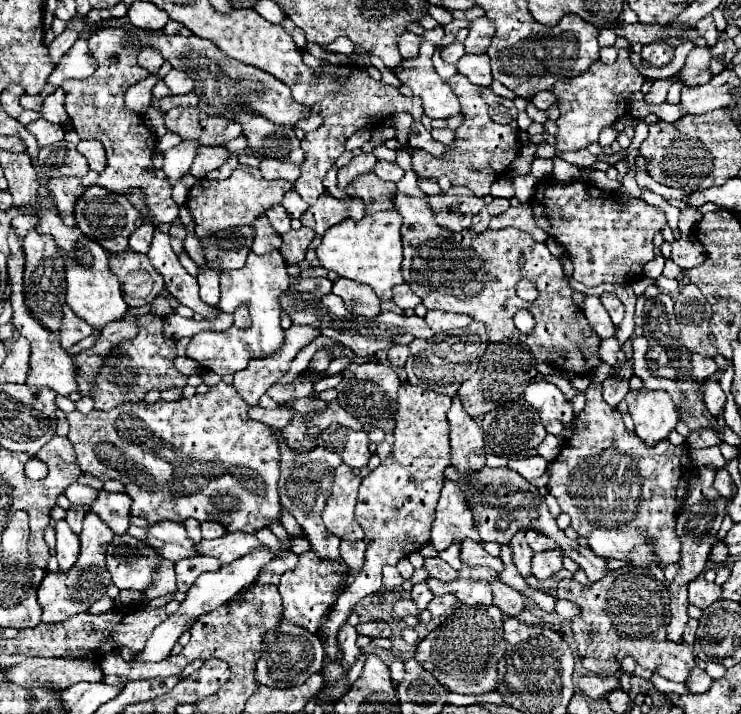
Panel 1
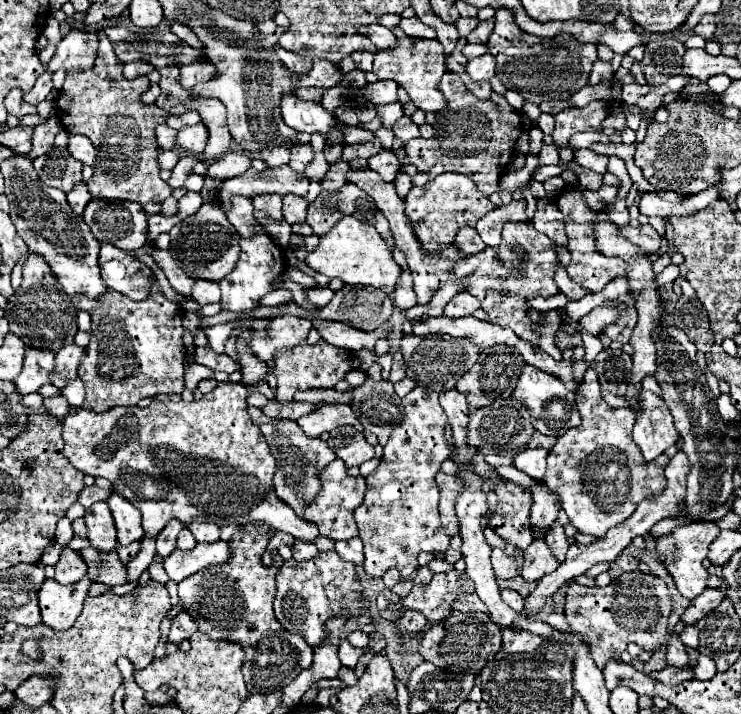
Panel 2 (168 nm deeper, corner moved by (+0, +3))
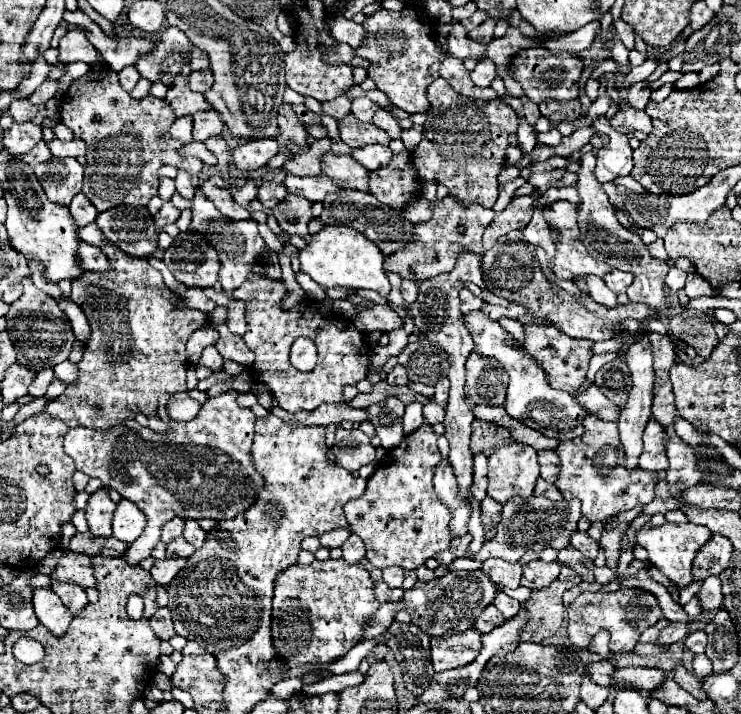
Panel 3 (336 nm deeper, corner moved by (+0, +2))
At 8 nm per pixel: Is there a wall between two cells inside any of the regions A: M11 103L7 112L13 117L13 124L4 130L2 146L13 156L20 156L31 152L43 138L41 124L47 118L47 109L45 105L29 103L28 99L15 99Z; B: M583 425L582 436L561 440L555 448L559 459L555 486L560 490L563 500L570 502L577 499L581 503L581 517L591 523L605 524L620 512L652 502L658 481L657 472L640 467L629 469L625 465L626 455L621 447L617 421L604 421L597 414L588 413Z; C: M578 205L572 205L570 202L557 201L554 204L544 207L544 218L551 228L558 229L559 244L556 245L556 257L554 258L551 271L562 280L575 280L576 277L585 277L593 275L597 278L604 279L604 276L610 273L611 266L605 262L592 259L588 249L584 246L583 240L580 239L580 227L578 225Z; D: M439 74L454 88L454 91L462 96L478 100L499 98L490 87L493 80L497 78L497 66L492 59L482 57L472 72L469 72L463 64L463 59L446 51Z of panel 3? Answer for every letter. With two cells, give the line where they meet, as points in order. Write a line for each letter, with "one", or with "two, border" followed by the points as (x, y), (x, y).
A: two, border (13, 123), (29, 121), (40, 125)
B: one
C: one
D: two, border (470, 72), (469, 78), (476, 86), (489, 87)

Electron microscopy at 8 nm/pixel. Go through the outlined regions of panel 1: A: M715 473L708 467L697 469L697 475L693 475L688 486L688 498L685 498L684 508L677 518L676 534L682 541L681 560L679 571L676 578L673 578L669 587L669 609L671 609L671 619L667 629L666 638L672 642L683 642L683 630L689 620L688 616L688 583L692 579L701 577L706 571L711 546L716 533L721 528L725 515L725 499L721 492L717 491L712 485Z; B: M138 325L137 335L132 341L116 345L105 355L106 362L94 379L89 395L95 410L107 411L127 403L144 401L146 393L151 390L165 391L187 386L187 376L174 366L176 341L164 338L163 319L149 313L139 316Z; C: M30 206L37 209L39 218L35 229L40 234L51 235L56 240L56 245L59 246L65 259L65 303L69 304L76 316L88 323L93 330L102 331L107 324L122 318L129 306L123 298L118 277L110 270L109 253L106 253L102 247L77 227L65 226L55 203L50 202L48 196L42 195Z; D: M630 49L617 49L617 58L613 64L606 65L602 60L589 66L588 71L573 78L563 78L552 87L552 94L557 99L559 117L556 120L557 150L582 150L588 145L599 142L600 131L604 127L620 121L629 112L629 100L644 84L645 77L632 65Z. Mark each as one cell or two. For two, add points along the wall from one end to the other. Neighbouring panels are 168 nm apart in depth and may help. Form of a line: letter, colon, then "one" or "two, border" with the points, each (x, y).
A: one
B: one
C: one
D: one

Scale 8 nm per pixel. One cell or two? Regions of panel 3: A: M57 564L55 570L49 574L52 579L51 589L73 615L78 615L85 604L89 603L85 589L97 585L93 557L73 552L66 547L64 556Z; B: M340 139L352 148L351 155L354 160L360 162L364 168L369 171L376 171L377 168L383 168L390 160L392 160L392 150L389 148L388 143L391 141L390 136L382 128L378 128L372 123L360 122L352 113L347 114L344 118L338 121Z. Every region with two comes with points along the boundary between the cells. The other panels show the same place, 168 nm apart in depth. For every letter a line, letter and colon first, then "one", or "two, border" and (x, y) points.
A: two, border (52, 581), (54, 579), (71, 580), (78, 583), (84, 589)
B: two, border (387, 146), (380, 143), (371, 143), (353, 149)

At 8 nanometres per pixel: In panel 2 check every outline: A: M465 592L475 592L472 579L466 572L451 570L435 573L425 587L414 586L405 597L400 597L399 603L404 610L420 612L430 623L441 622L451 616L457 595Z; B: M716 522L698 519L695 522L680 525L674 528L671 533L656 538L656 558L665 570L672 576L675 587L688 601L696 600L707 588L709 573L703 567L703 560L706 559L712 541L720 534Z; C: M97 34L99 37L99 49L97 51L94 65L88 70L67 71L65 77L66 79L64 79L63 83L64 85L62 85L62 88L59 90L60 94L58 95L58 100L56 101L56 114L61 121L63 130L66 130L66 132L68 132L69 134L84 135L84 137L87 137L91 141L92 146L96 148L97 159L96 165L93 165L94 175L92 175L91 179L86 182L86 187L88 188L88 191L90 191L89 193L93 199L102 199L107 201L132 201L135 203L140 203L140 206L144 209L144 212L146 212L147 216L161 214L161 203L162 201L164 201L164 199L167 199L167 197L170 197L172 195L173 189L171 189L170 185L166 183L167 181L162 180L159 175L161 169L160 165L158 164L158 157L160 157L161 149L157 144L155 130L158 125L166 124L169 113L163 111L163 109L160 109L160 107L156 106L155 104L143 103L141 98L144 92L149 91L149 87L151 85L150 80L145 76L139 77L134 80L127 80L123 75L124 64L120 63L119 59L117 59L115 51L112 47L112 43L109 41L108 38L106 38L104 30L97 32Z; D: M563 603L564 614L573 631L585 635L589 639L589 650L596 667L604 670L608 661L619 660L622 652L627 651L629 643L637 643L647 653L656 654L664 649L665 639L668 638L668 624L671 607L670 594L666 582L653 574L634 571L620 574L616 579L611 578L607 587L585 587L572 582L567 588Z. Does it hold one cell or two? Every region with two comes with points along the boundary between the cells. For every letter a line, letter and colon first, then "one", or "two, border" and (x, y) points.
A: one
B: one
C: one
D: one

